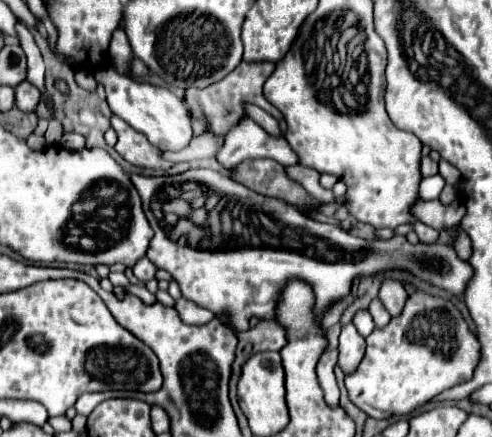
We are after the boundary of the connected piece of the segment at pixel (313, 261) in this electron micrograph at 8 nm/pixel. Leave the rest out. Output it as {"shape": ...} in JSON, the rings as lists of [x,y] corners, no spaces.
{"shape":[[[191,169],[183,175],[169,177],[131,175],[131,181],[141,195],[143,211],[151,223],[151,229],[155,231],[147,251],[149,261],[159,269],[169,271],[173,279],[179,281],[183,297],[195,301],[201,307],[211,309],[213,313],[219,309],[219,313],[215,313],[217,317],[229,315],[229,323],[237,331],[247,331],[251,317],[275,319],[275,305],[279,293],[285,287],[285,281],[291,277],[305,279],[313,287],[317,299],[315,311],[323,317],[323,313],[333,301],[345,297],[351,291],[351,283],[355,277],[369,277],[373,273],[397,267],[407,269],[413,275],[451,291],[453,295],[463,295],[465,285],[473,275],[471,265],[467,261],[461,261],[453,249],[453,237],[459,225],[447,229],[447,233],[451,235],[451,245],[411,245],[403,235],[395,235],[389,241],[365,241],[335,225],[319,223],[281,199],[257,195],[245,185],[233,181],[229,175],[211,169]]]}

